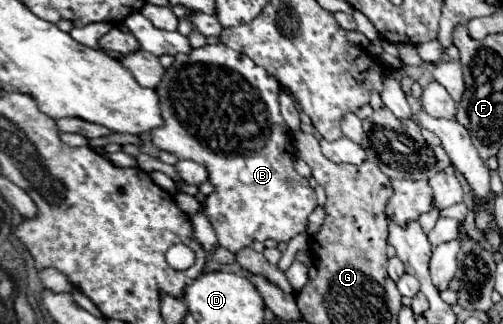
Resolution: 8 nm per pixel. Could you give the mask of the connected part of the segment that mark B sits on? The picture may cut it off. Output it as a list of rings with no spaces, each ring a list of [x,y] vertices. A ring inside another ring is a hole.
[[[218,42],[218,44],[206,44],[202,48],[196,48],[192,50],[190,54],[176,54],[174,56],[174,64],[166,70],[162,82],[156,86],[156,94],[160,98],[160,110],[162,110],[162,118],[164,118],[164,124],[160,128],[154,128],[150,132],[152,136],[152,144],[158,148],[158,150],[164,150],[164,152],[170,152],[174,154],[176,158],[188,158],[188,160],[194,160],[198,164],[202,164],[206,170],[208,170],[208,182],[212,184],[214,192],[210,196],[206,196],[206,200],[202,202],[202,214],[210,220],[210,224],[214,226],[214,232],[218,236],[218,244],[228,248],[230,252],[238,252],[240,248],[244,246],[251,246],[252,240],[258,240],[258,242],[264,242],[268,238],[276,240],[276,242],[288,242],[292,236],[296,234],[302,234],[306,232],[306,220],[310,216],[310,212],[316,208],[316,194],[312,190],[312,186],[308,184],[306,178],[302,178],[296,170],[294,170],[294,160],[296,160],[296,148],[292,144],[292,132],[290,128],[286,126],[282,114],[280,114],[280,106],[278,106],[278,94],[280,94],[280,86],[278,82],[258,64],[254,64],[252,58],[248,58],[246,54],[240,54],[232,48],[228,48],[226,44]]]

